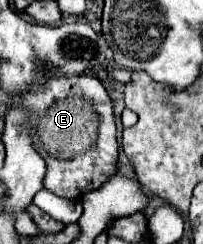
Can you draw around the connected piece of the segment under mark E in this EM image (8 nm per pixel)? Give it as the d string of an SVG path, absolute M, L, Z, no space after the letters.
M88 75L50 77L42 89L34 89L34 93L26 97L26 103L30 107L30 127L36 127L34 147L48 167L44 179L48 191L58 197L80 199L116 173L118 143L114 111L112 101L98 79Z

